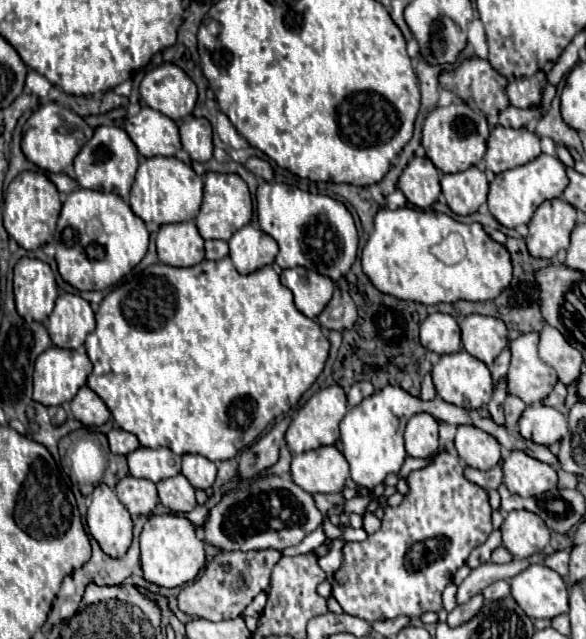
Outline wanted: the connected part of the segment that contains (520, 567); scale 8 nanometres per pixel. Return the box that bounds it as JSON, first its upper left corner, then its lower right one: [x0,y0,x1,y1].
[456,555,546,605]

